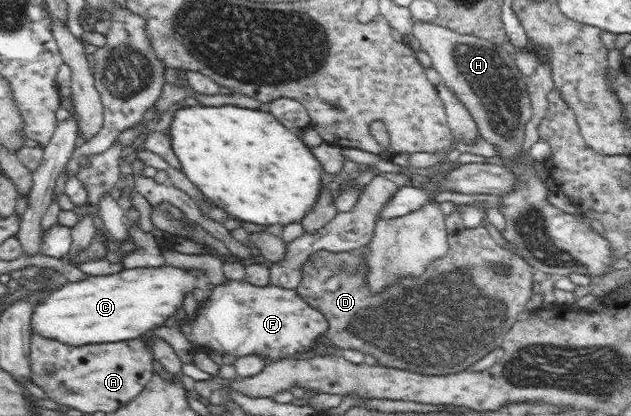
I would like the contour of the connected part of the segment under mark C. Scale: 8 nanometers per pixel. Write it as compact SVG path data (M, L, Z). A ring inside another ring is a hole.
M172 265L159 267L137 267L123 269L119 273L106 277L88 277L80 283L68 283L62 289L54 291L42 305L38 305L31 315L31 335L47 338L48 341L62 342L68 346L85 346L97 343L116 343L131 339L141 339L151 335L150 329L162 327L170 317L176 317L176 311L182 307L184 297L198 289L200 281L208 281L208 272L190 268L184 269Z

